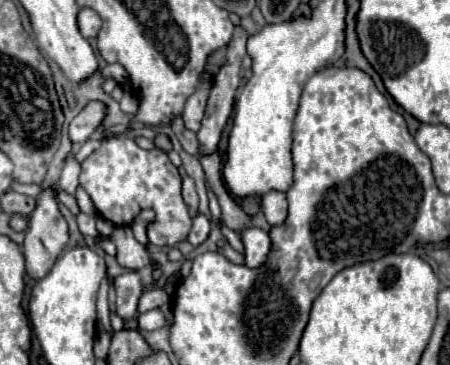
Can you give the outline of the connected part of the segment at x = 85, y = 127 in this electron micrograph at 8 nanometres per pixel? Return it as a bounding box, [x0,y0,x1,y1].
[68,102,104,144]

